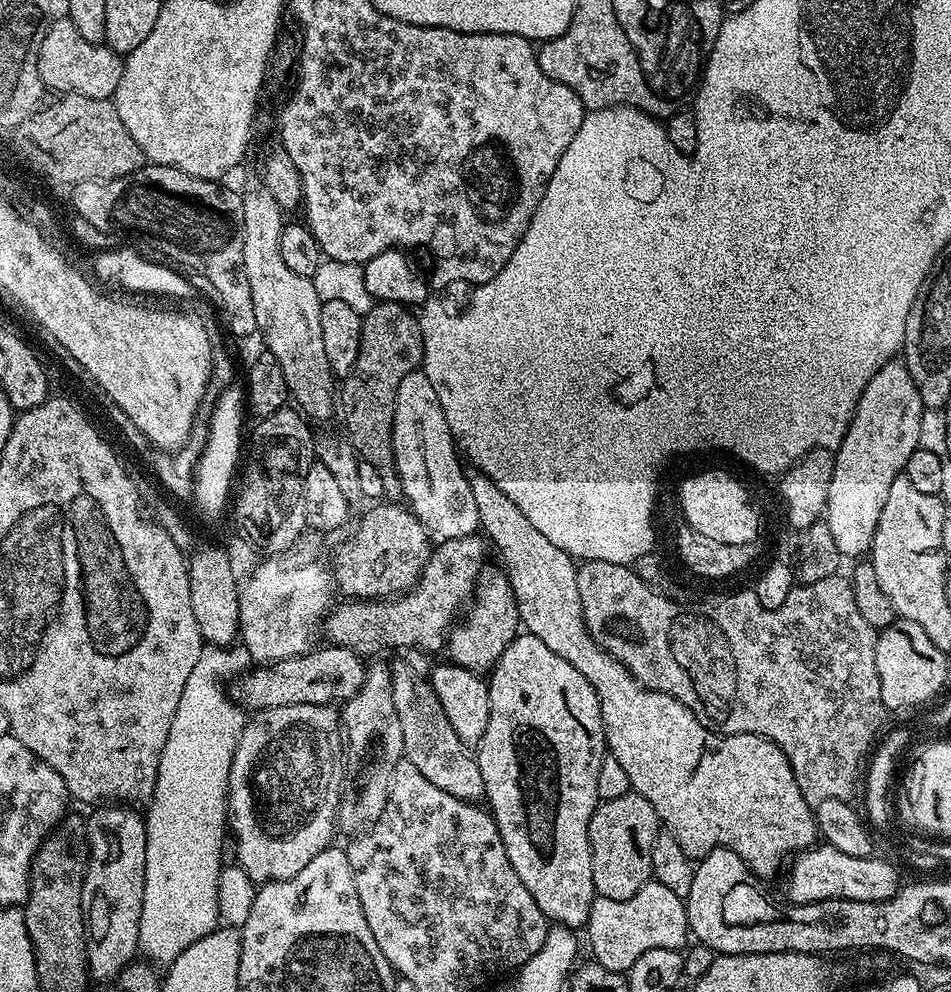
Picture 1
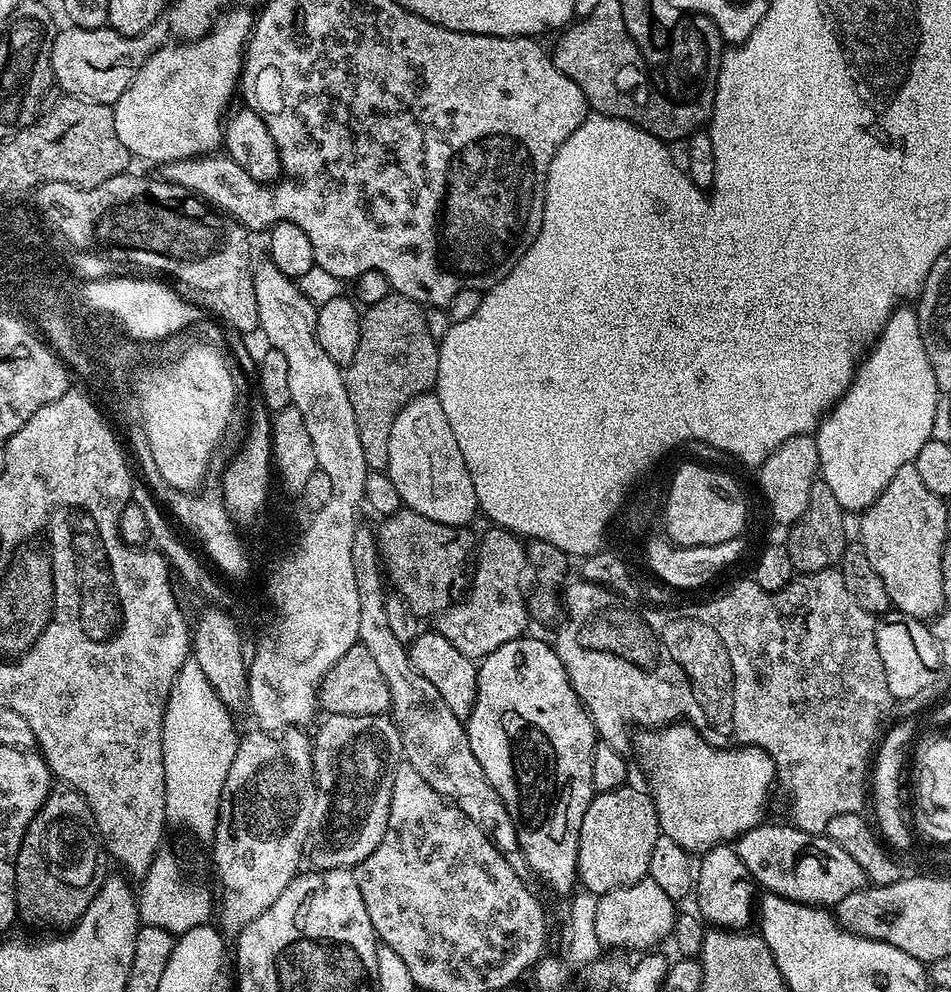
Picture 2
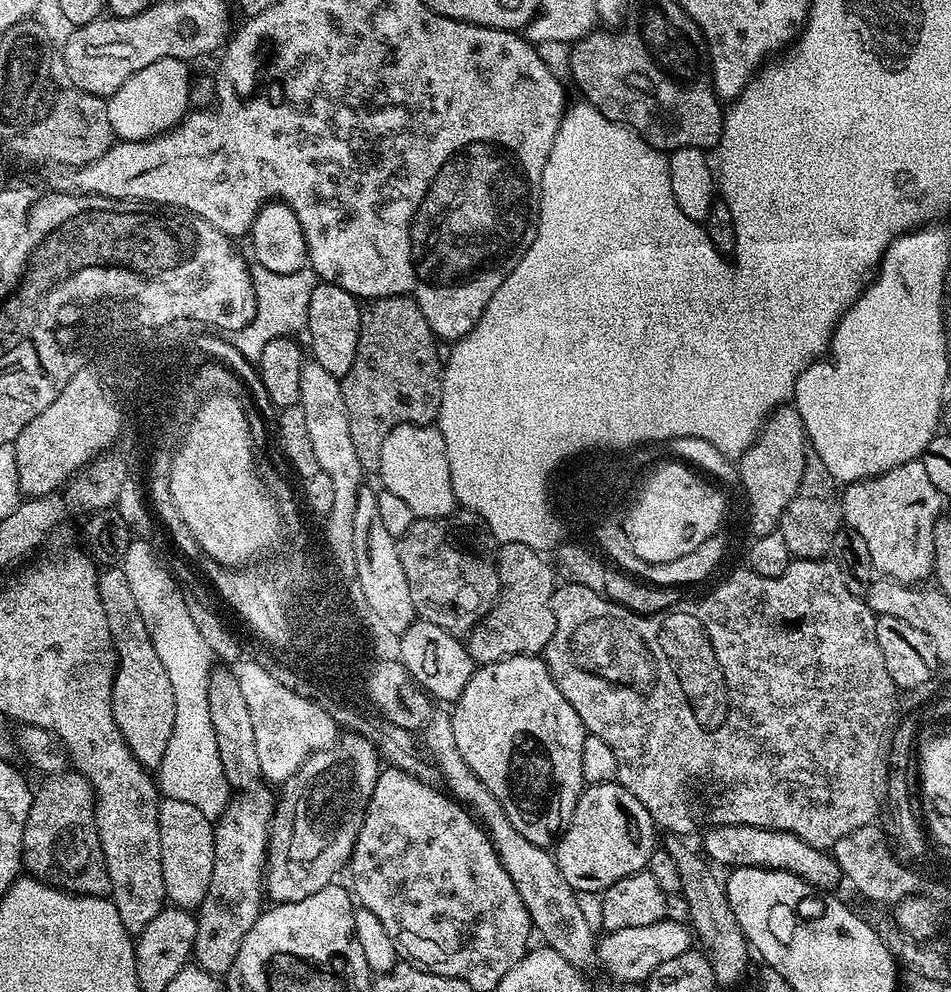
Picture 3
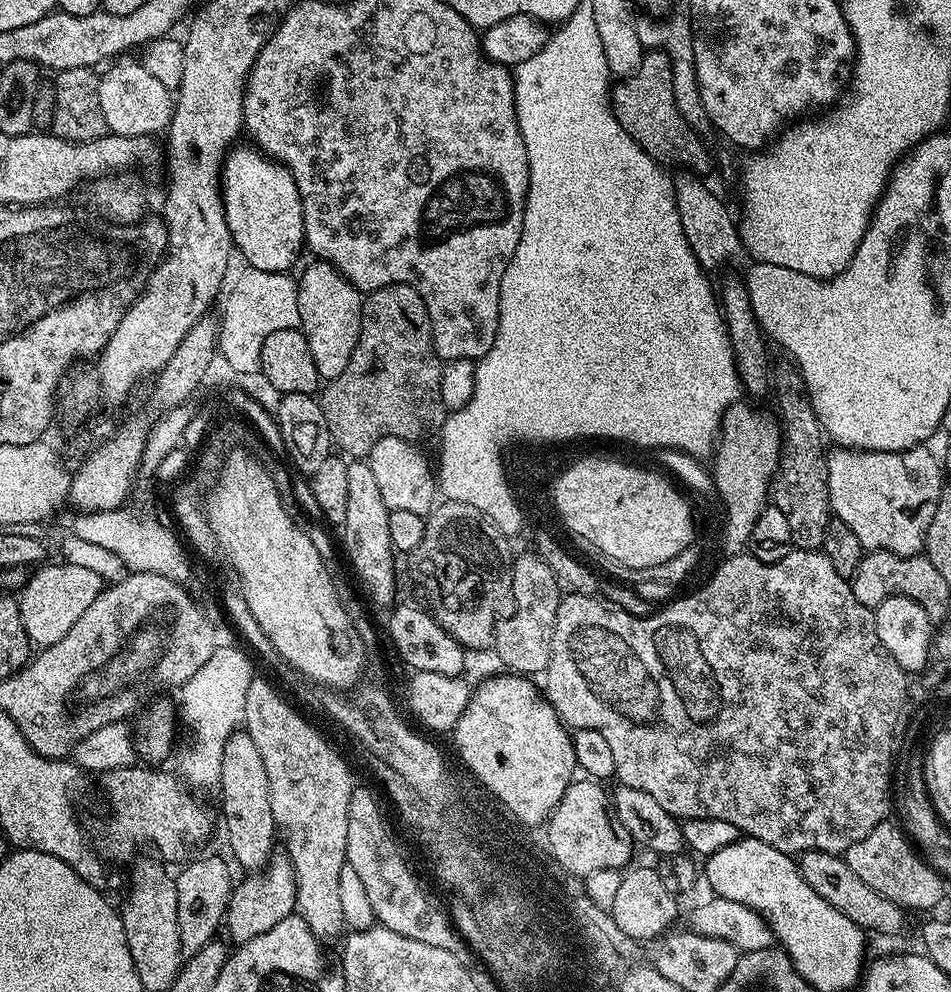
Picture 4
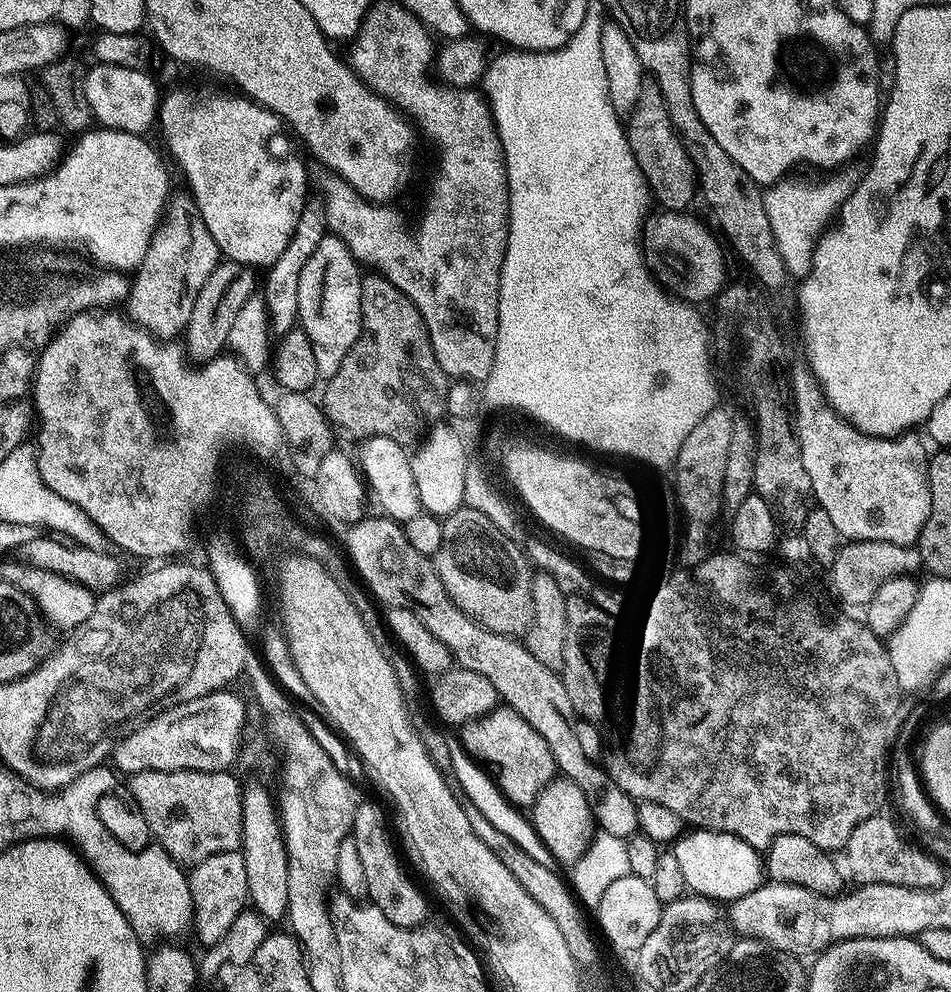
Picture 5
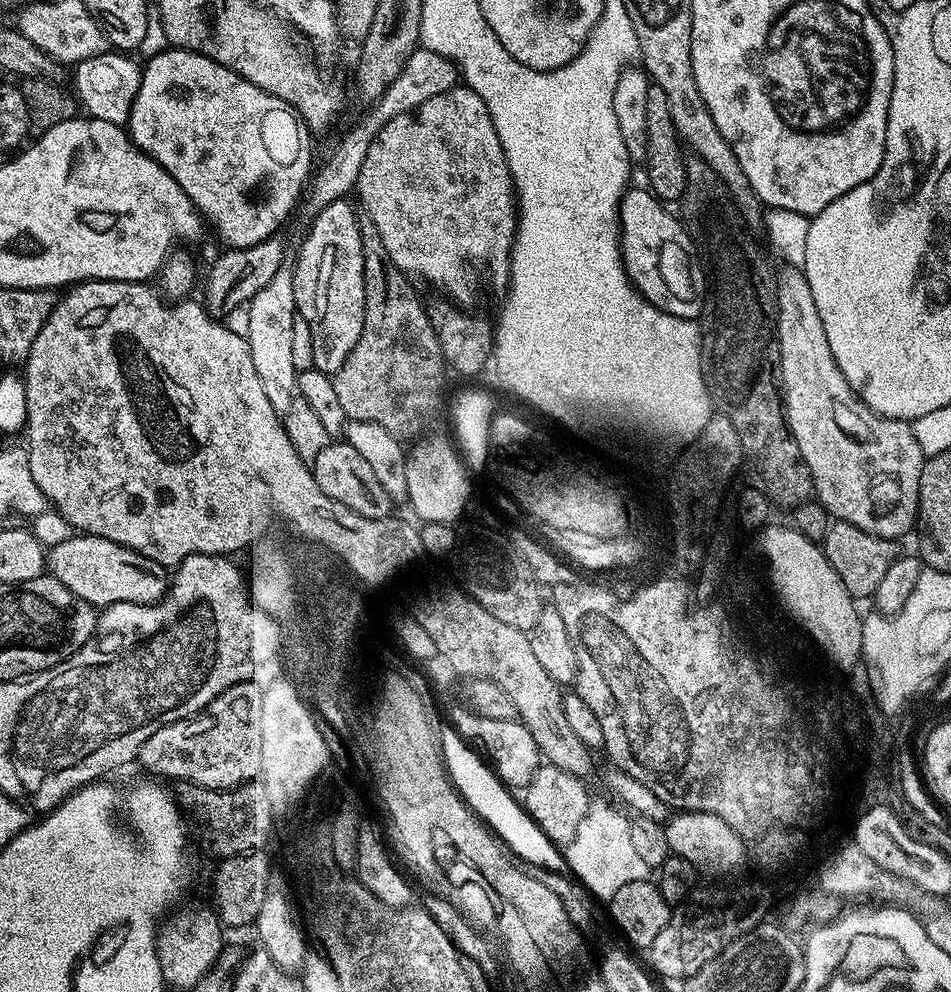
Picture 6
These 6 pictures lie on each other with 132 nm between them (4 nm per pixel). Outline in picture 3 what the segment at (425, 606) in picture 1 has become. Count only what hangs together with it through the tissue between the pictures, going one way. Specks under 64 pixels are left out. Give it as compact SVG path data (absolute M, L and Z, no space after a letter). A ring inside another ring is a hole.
M500 544L496 554L496 565L498 566L498 574L500 575L500 596L496 599L495 606L481 618L479 624L475 624L472 631L466 637L466 647L473 665L489 664L490 662L498 662L502 658L510 658L511 656L534 656L543 653L548 647L550 638L554 634L554 626L556 619L554 618L554 610L552 609L552 590L554 581L552 581L552 572L554 576L554 568L551 563L544 561L545 557L534 551L530 546L522 546L521 544Z

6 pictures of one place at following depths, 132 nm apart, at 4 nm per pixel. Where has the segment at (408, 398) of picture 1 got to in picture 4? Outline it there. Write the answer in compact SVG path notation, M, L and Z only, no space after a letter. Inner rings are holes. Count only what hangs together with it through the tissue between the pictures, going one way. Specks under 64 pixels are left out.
M387 436L372 447L366 461L374 472L379 493L390 510L410 510L414 514L427 517L438 500L438 480L434 475L433 465L432 468L428 465L427 458L416 446L413 441L404 440L400 436Z

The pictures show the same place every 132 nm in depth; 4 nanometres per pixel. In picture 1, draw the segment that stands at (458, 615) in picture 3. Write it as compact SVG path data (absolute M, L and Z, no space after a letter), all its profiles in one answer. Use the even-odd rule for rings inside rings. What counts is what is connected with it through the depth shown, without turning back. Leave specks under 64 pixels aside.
M376 502L360 520L356 533L344 540L330 556L330 567L337 589L345 592L345 597L374 600L377 598L395 598L409 592L416 585L426 562L432 557L433 537L411 508L400 502Z

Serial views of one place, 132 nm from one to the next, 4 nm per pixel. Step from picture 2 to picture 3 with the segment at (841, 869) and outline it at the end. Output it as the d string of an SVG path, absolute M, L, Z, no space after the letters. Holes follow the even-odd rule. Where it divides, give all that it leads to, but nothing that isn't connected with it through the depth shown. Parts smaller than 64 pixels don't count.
M720 822L704 836L702 852L713 865L725 864L725 869L733 868L773 868L789 872L805 880L811 889L832 888L841 883L840 867L831 851L815 848L802 838L789 832L779 832L758 826L746 826L731 822Z

